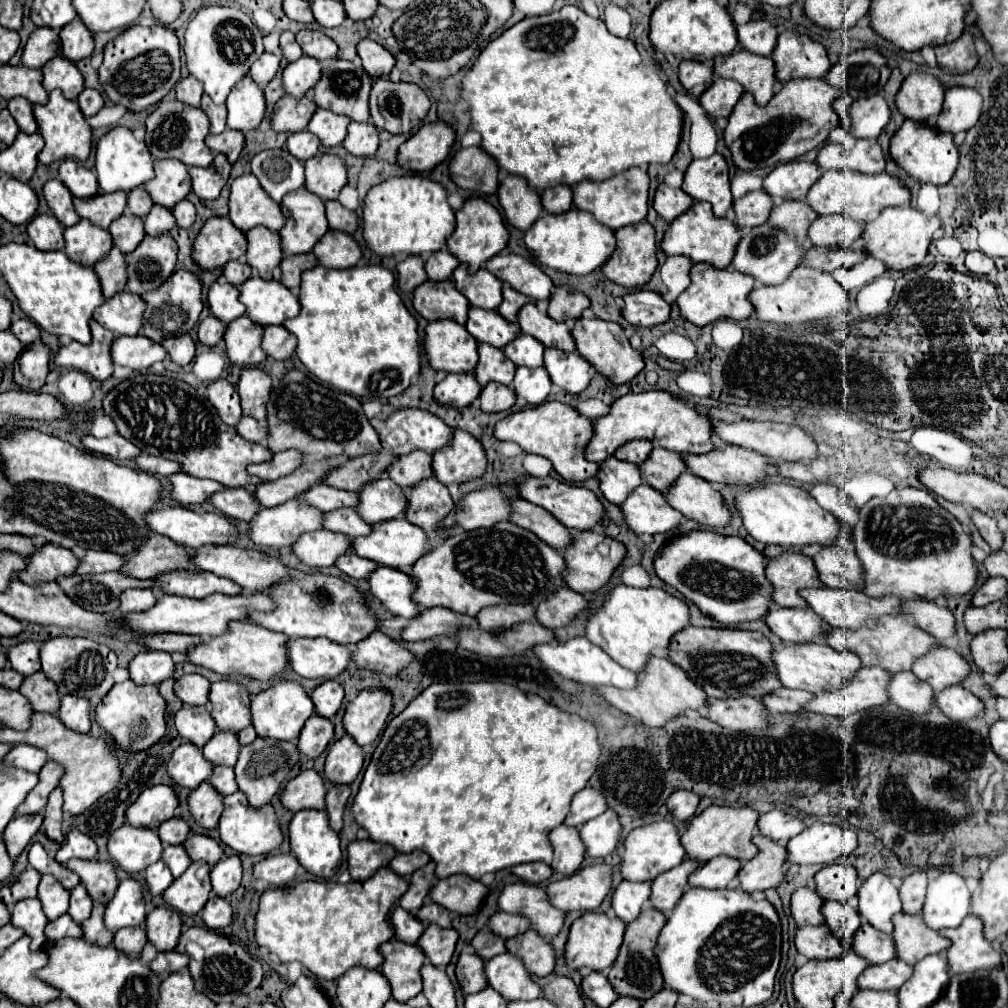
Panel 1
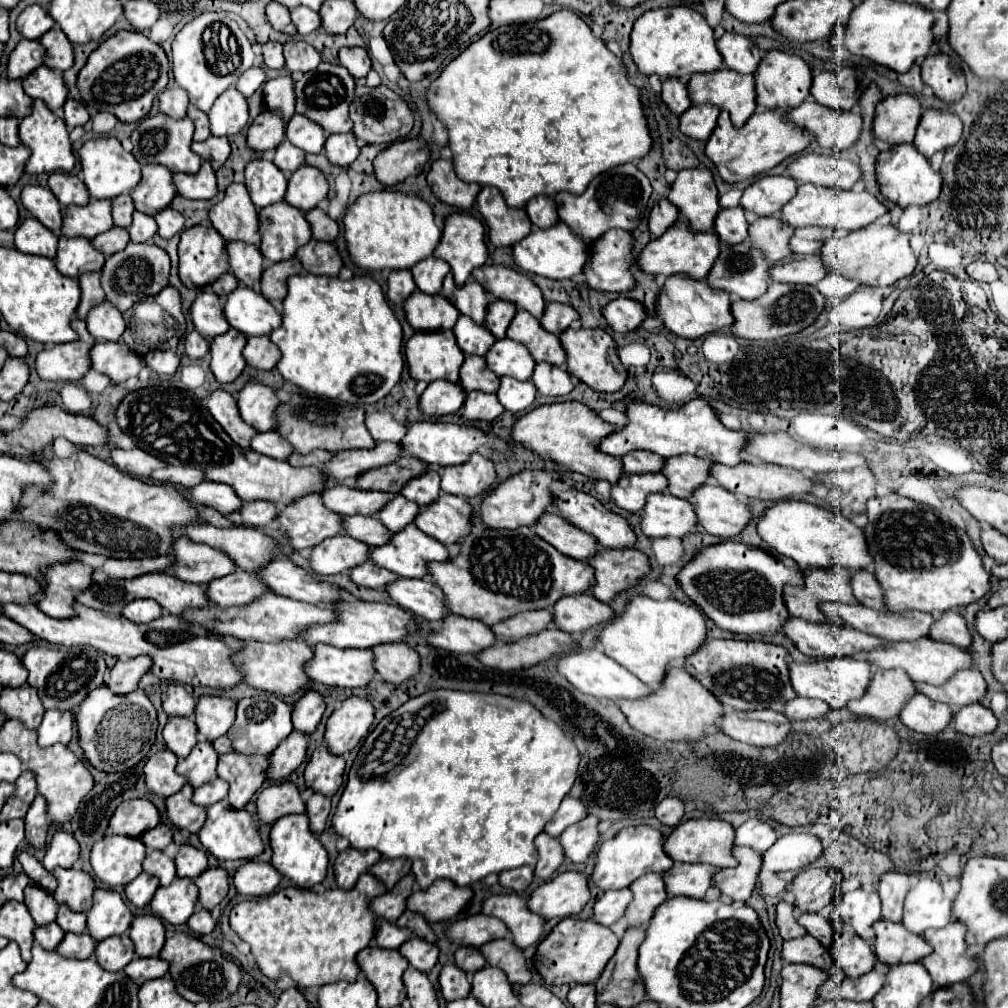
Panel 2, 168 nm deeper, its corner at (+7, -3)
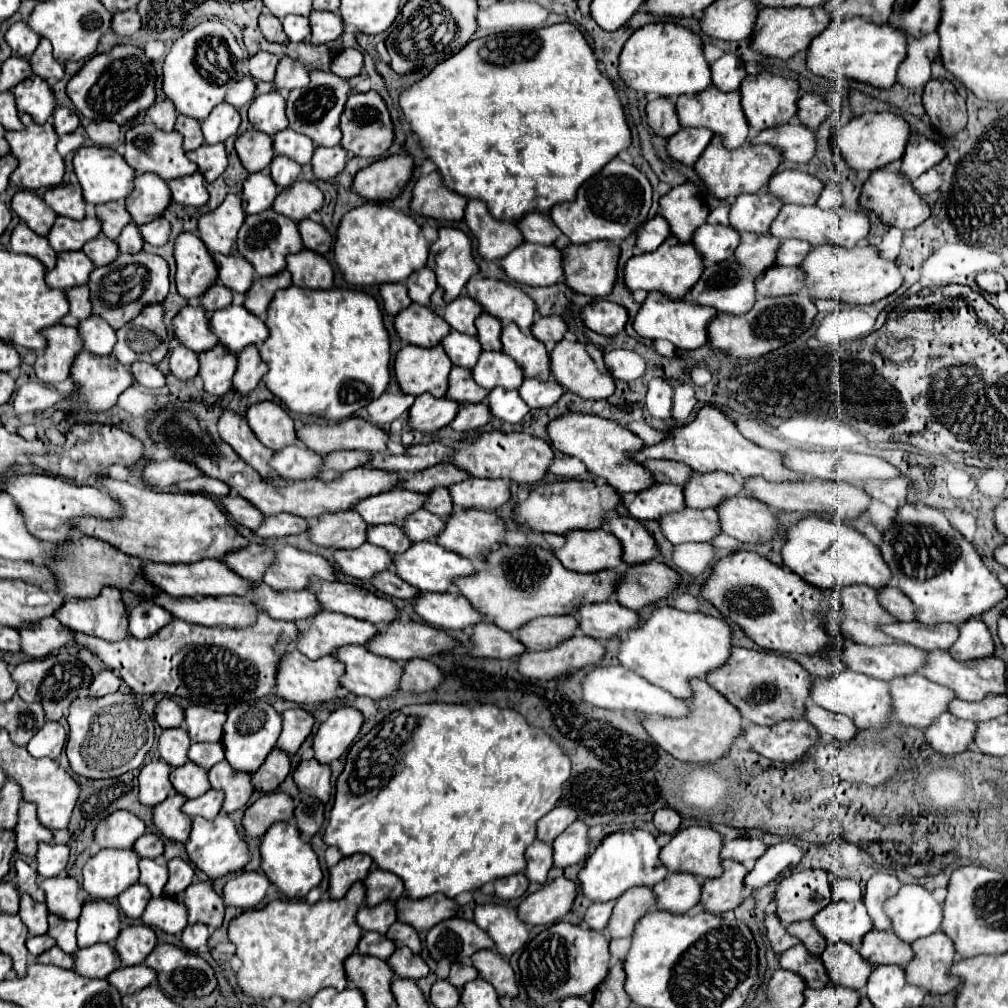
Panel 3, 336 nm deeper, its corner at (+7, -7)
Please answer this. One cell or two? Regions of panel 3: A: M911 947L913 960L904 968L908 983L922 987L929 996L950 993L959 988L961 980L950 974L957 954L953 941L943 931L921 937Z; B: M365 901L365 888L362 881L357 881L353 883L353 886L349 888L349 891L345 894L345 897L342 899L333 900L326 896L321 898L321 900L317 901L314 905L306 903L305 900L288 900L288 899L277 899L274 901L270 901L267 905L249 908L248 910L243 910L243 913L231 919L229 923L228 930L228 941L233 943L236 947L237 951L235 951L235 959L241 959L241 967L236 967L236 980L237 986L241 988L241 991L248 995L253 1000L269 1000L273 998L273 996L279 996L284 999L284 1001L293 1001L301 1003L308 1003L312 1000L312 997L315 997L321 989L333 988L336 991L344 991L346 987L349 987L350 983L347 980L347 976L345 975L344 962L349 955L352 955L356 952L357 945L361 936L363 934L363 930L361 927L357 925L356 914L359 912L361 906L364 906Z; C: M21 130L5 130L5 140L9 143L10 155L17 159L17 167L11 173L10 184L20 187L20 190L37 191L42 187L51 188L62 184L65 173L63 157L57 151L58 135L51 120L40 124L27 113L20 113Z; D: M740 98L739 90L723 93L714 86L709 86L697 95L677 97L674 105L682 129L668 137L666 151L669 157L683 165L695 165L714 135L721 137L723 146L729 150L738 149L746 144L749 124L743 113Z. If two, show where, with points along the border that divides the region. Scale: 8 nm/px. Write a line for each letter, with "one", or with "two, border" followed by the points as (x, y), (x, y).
A: one
B: one
C: one
D: two, border (681, 127), (708, 128), (714, 134)

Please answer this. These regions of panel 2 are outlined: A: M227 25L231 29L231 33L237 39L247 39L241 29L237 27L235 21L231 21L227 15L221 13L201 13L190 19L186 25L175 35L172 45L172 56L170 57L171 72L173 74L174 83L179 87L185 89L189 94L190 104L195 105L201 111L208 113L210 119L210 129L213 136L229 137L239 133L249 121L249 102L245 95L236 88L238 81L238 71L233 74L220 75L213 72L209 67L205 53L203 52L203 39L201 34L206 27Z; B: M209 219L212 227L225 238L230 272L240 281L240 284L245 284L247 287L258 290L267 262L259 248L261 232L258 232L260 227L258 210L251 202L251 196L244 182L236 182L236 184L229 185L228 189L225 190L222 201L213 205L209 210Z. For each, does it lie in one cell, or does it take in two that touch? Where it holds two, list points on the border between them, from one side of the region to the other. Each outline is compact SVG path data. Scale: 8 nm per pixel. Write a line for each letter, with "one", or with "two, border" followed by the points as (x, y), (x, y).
A: two, border (235, 86), (230, 85), (212, 103), (208, 112)
B: two, border (226, 242), (238, 239), (245, 243), (258, 245)

